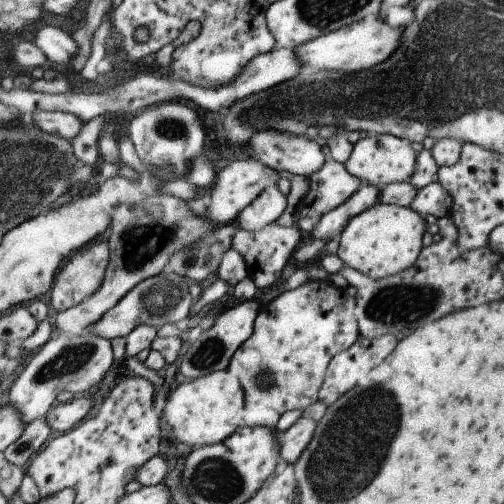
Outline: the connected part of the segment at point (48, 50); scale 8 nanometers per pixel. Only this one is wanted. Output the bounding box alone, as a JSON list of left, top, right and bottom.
[33,26,78,66]

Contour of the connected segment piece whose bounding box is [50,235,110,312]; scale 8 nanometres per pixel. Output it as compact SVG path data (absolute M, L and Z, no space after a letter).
M106 235L101 236L98 242L93 242L81 248L80 252L73 253L66 262L63 263L54 277L52 290L50 290L50 304L58 310L58 312L64 312L80 304L80 302L86 300L88 296L92 296L98 291L102 280L104 280L108 262L110 262L110 253Z

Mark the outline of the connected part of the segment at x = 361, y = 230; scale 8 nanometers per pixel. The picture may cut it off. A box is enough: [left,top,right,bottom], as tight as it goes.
[337,201,427,280]

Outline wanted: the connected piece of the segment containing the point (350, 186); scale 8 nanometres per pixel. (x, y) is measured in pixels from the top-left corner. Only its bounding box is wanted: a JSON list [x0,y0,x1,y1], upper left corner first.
[295,158,362,232]

